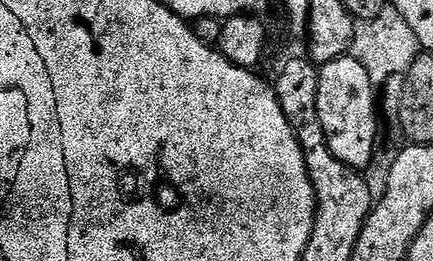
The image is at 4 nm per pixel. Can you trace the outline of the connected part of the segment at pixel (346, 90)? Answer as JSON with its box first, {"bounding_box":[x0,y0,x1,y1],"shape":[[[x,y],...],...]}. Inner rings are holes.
{"bounding_box":[318,54,380,172],"shape":[[[352,54],[343,55],[334,61],[323,64],[319,68],[320,76],[318,77],[318,121],[322,121],[322,133],[326,133],[326,145],[330,145],[330,153],[334,153],[334,157],[338,157],[338,161],[342,161],[347,167],[352,167],[358,172],[363,172],[364,167],[368,167],[372,163],[372,158],[376,155],[376,138],[380,135],[380,121],[376,117],[376,109],[378,113],[378,87],[372,83],[370,74],[367,73],[365,66],[361,62],[356,61]]]}

